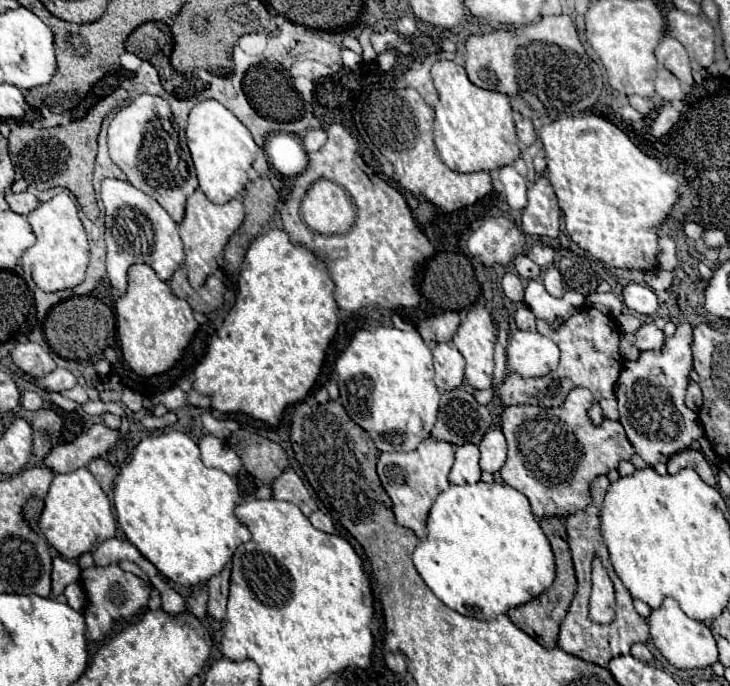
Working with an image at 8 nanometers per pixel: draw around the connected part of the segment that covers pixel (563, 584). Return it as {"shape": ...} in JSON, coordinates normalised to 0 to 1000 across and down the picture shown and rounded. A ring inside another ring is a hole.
{"shape":[[[747,755],[741,758],[741,770],[749,781],[749,787],[755,790],[758,808],[760,808],[760,822],[763,822],[763,840],[758,854],[744,863],[738,872],[714,880],[708,886],[700,886],[695,892],[695,898],[703,904],[703,910],[708,910],[716,921],[722,921],[725,927],[730,927],[741,942],[747,945],[760,945],[763,942],[763,927],[766,927],[766,913],[768,904],[777,895],[777,886],[785,875],[788,866],[788,831],[785,831],[785,819],[782,819],[782,808],[779,808],[779,793],[777,793],[777,776],[774,776],[774,764],[768,755]]]}

